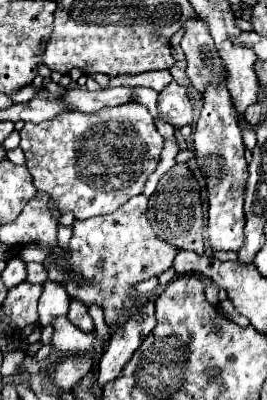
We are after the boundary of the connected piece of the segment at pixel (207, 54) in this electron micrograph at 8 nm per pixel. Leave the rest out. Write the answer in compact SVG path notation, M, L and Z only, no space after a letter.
M190 18L184 24L184 28L186 32L180 46L188 62L186 76L190 78L192 86L202 92L202 86L206 86L206 82L210 80L210 74L214 74L218 66L224 66L224 62L218 56L218 50L208 30L208 22L204 18Z

